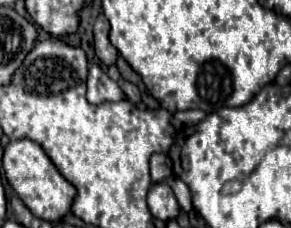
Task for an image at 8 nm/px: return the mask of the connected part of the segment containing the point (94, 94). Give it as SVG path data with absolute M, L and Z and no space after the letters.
M90 65L88 71L88 101L104 103L104 101L120 101L124 99L116 81L112 81L98 65Z

